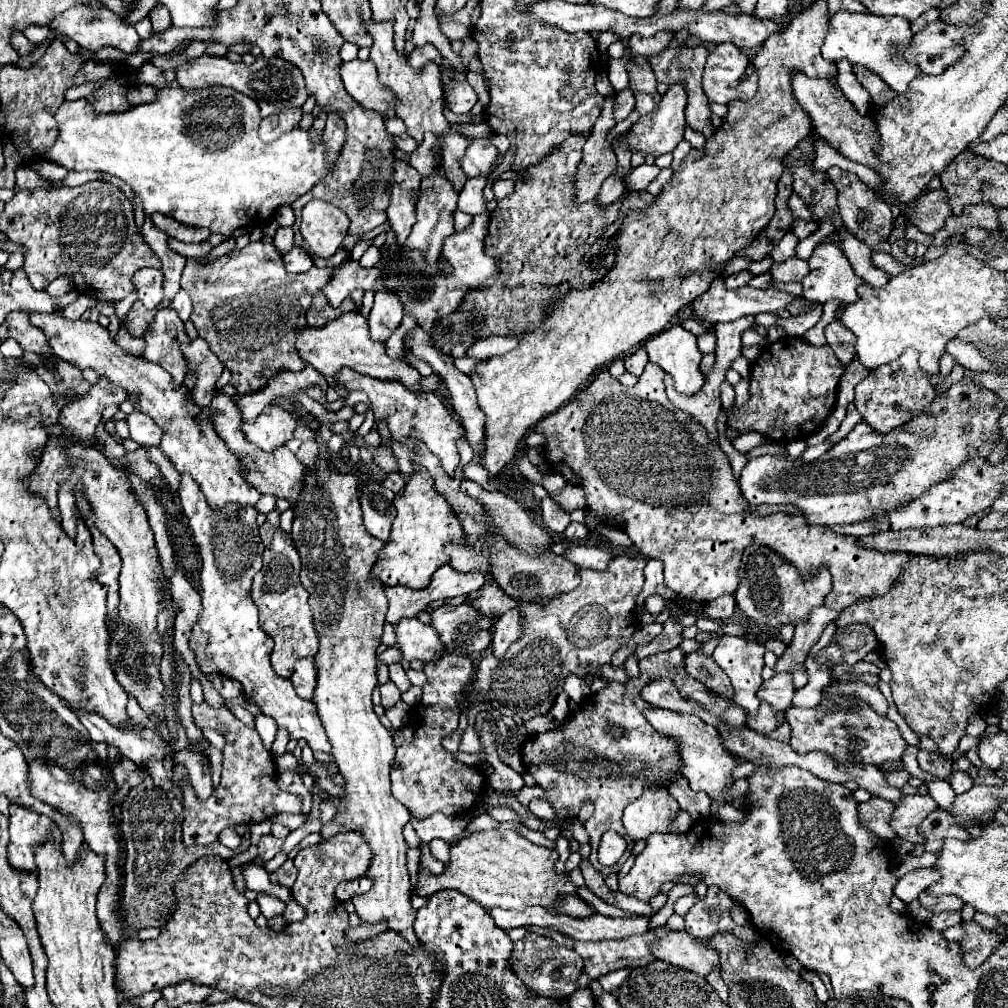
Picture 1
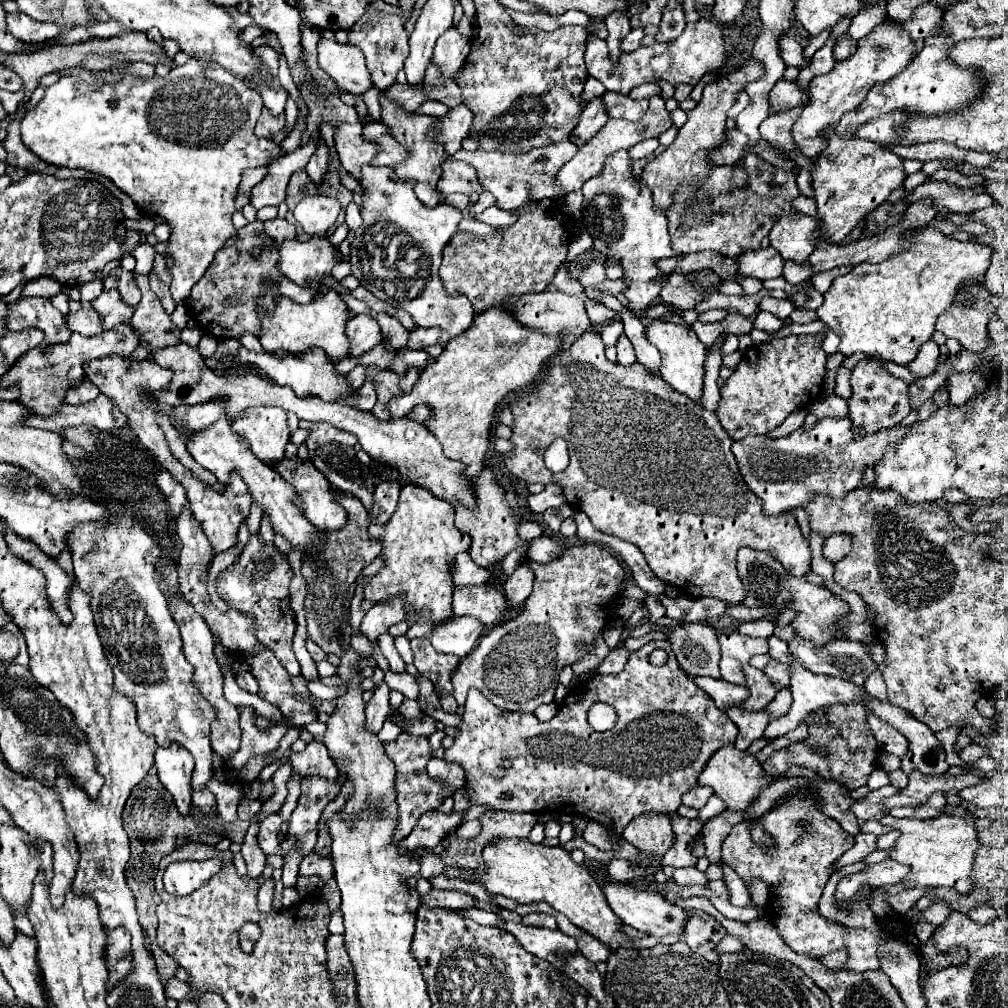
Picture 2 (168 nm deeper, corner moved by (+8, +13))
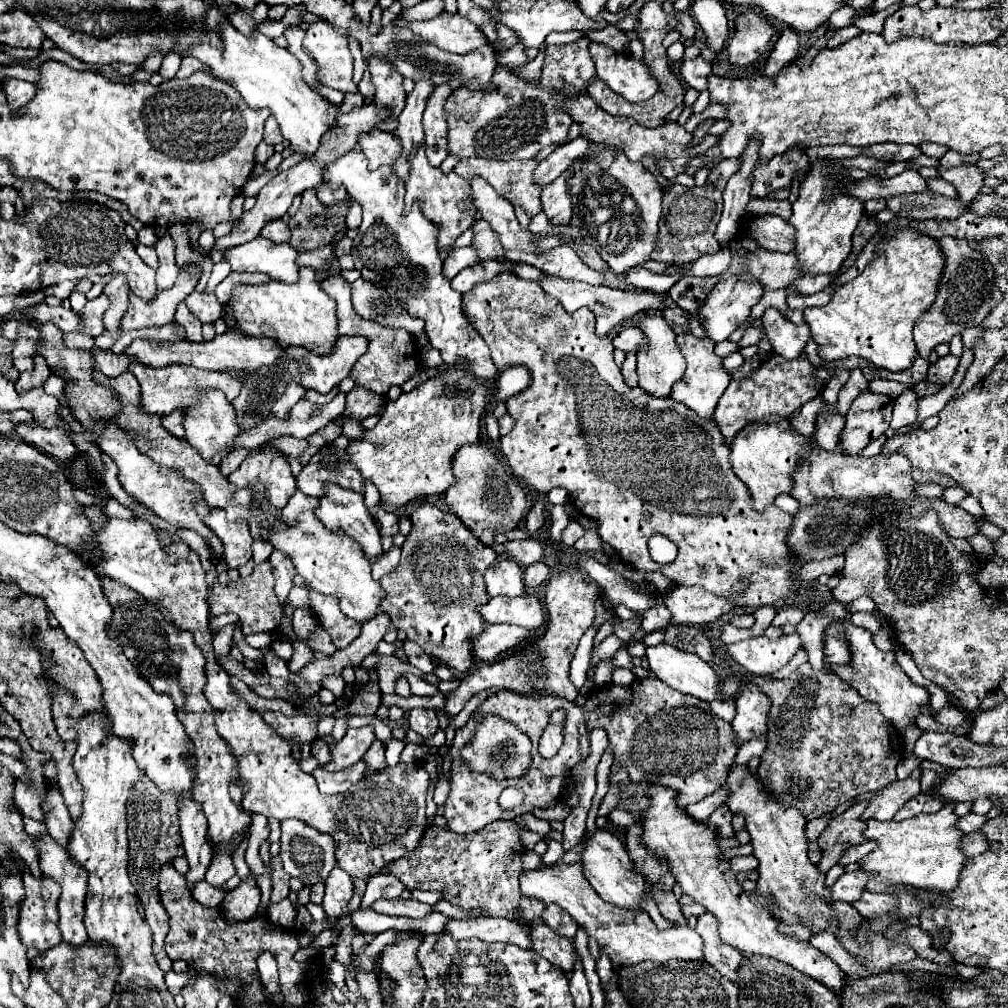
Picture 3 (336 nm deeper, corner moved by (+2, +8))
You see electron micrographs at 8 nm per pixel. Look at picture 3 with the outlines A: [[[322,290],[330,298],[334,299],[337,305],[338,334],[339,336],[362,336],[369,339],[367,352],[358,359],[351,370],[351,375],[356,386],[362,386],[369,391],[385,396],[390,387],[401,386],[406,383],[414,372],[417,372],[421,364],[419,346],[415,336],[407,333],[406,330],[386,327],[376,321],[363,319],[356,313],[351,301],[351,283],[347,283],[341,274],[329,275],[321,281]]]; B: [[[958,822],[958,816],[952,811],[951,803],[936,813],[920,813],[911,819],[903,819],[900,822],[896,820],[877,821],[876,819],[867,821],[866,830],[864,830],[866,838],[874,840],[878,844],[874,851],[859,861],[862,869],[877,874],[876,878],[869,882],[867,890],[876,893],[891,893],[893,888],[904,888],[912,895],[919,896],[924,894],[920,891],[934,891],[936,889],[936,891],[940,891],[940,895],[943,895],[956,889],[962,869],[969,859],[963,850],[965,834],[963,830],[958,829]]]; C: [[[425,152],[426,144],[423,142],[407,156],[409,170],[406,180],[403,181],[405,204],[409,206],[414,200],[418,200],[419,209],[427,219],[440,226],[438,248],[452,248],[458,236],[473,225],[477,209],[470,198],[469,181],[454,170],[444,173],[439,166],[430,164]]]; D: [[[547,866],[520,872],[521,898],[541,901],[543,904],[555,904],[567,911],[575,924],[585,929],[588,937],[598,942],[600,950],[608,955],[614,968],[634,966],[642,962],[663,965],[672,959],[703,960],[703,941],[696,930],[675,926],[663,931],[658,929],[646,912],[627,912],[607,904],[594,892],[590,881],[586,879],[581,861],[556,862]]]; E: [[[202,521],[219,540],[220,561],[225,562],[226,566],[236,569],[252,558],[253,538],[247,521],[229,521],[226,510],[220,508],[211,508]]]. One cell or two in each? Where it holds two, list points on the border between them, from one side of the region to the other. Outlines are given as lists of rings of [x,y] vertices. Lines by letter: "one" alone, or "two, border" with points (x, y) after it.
A: one
B: one
C: one
D: one
E: one

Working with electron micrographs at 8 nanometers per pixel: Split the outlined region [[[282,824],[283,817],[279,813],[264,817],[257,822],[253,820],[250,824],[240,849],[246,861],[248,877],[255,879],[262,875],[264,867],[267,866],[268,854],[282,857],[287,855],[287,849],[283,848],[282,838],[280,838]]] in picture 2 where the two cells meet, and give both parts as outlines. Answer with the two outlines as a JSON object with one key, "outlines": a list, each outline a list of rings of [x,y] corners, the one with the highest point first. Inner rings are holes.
{"outlines":[[[[278,814],[269,815],[259,820],[259,834],[257,836],[257,844],[264,854],[277,854],[278,856],[286,856],[287,849],[282,846],[282,824],[283,817]]],[[[253,820],[246,832],[246,837],[243,841],[244,843],[241,845],[240,849],[243,859],[246,861],[247,876],[254,879],[257,876],[262,875],[264,867],[267,866],[267,854],[264,854],[264,852],[261,851],[259,844],[257,844],[259,830],[259,821],[256,822]]]]}

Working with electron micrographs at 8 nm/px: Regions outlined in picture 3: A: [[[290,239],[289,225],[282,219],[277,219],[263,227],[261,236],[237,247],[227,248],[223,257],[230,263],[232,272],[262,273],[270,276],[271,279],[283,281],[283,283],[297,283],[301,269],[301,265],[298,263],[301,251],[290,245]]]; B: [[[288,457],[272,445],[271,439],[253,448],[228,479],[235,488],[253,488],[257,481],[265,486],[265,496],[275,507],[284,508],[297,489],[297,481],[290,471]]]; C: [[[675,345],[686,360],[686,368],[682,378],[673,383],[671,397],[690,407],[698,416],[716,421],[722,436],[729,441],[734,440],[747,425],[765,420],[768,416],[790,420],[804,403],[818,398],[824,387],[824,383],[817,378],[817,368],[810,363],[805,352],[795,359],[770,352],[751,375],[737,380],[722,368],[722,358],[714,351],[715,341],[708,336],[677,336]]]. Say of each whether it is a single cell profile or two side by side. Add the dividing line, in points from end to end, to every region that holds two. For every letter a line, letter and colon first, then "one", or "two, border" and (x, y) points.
A: two, border (260, 236), (275, 242), (288, 242)
B: one
C: two, border (732, 377), (715, 404), (712, 413), (713, 418)

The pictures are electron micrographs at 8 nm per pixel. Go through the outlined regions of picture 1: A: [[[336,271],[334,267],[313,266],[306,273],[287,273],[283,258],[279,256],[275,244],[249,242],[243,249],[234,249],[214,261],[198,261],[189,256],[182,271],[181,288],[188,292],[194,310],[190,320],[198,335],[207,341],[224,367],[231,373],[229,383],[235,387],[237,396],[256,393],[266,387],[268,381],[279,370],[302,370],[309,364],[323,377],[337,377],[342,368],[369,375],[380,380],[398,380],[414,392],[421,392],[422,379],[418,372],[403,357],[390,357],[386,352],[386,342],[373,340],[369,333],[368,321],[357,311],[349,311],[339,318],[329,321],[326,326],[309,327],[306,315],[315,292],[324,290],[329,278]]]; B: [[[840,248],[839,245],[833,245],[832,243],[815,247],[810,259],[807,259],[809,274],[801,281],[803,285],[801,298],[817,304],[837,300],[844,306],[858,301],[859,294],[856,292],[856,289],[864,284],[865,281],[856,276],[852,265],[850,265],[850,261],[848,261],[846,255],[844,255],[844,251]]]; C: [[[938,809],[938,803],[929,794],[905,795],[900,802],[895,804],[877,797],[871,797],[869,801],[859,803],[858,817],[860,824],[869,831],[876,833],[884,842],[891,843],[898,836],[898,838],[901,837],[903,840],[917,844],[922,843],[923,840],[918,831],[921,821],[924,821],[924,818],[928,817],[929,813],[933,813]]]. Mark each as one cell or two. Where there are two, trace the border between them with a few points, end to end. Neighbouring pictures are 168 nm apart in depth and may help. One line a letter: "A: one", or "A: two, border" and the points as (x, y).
A: two, border (309, 327), (304, 328), (295, 341), (295, 349), (305, 363)
B: one
C: two, border (895, 804), (888, 823), (897, 835)

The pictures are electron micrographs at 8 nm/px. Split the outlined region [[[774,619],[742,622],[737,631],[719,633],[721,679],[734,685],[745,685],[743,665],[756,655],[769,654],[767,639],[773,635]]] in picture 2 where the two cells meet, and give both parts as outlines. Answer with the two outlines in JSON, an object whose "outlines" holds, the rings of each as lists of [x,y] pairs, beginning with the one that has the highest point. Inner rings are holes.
{"outlines":[[[[766,617],[761,620],[753,620],[749,622],[742,622],[737,631],[746,636],[770,638],[774,632],[774,619]]],[[[738,631],[719,633],[721,679],[745,685],[743,665],[756,655],[769,654],[767,638],[746,636]]]]}

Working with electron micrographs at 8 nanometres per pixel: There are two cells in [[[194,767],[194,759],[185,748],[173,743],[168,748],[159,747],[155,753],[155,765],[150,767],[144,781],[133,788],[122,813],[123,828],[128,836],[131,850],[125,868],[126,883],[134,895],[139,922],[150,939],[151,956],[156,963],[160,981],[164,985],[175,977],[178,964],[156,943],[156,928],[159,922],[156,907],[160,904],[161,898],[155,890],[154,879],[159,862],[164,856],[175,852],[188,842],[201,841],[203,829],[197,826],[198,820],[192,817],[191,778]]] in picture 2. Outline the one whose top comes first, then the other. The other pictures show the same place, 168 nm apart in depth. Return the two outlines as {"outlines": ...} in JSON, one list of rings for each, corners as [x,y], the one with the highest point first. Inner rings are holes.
{"outlines":[[[[173,743],[168,748],[159,747],[154,766],[160,783],[172,795],[178,813],[184,817],[192,816],[191,778],[195,762],[188,750]]],[[[155,766],[150,767],[144,781],[139,782],[130,793],[122,813],[122,823],[131,850],[131,856],[125,868],[126,883],[134,895],[140,925],[150,939],[150,952],[156,963],[160,981],[167,985],[167,981],[175,977],[178,964],[156,943],[156,928],[159,922],[156,907],[160,904],[161,898],[155,890],[154,879],[160,860],[188,842],[200,842],[203,829],[197,826],[196,818],[184,817],[178,813],[172,795],[160,783]]]]}

